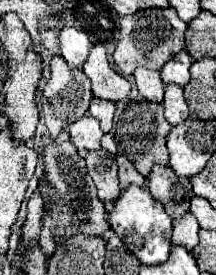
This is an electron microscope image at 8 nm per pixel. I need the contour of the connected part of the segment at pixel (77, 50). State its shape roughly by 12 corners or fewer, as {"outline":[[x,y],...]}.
{"outline":[[64,28],[58,42],[68,66],[82,68],[90,48],[88,36]]}

